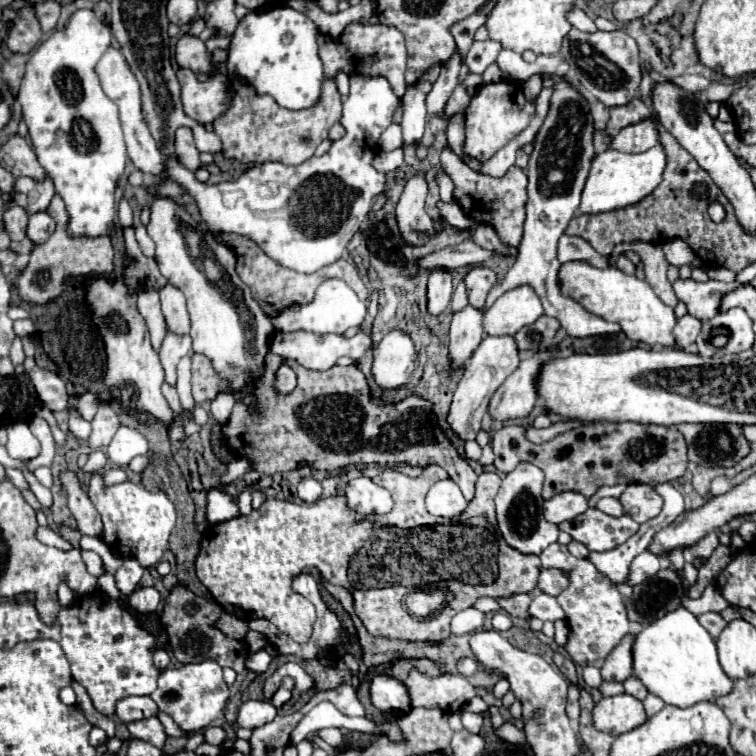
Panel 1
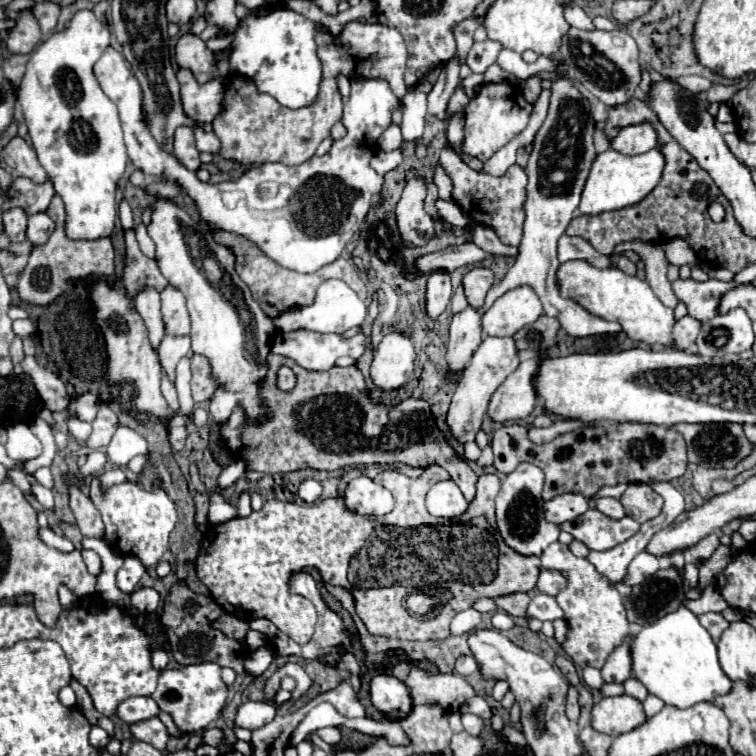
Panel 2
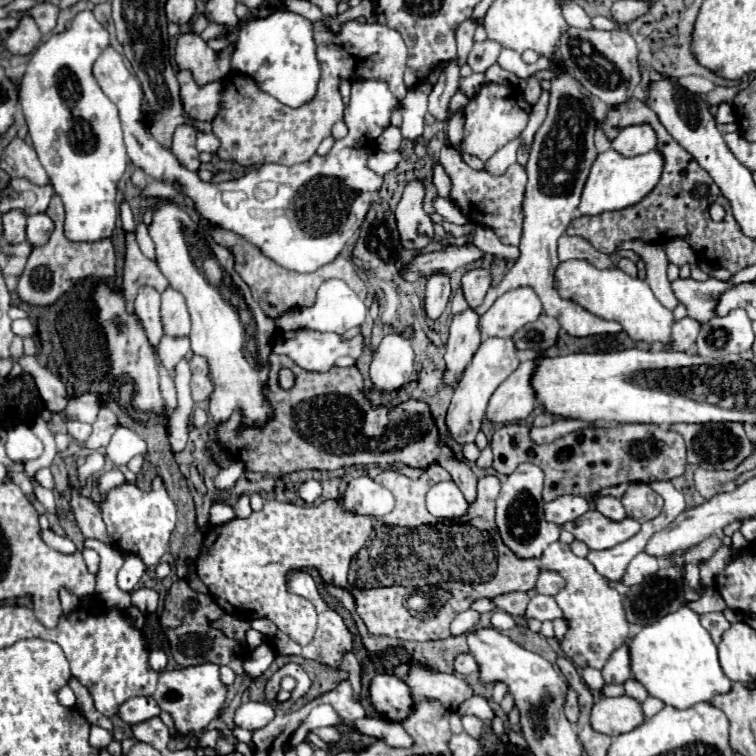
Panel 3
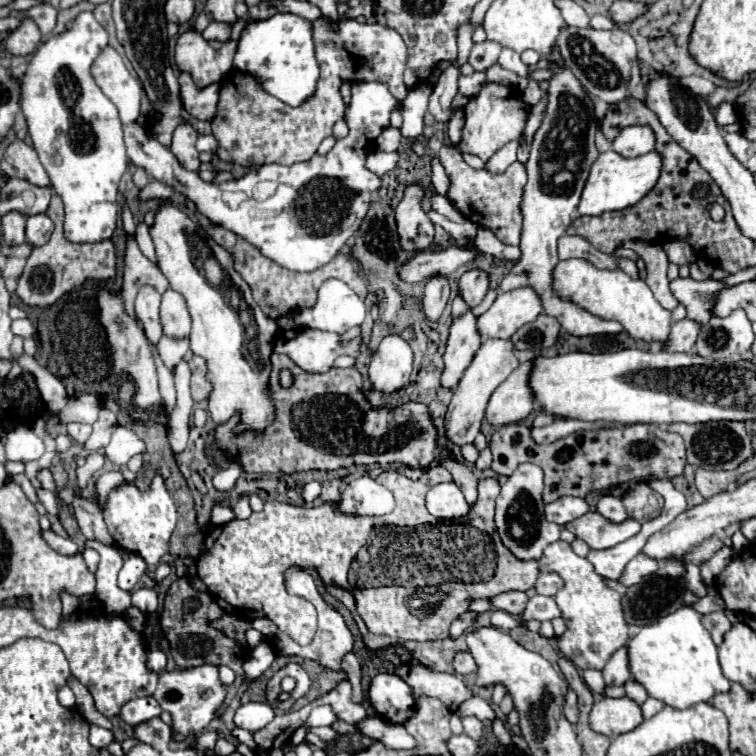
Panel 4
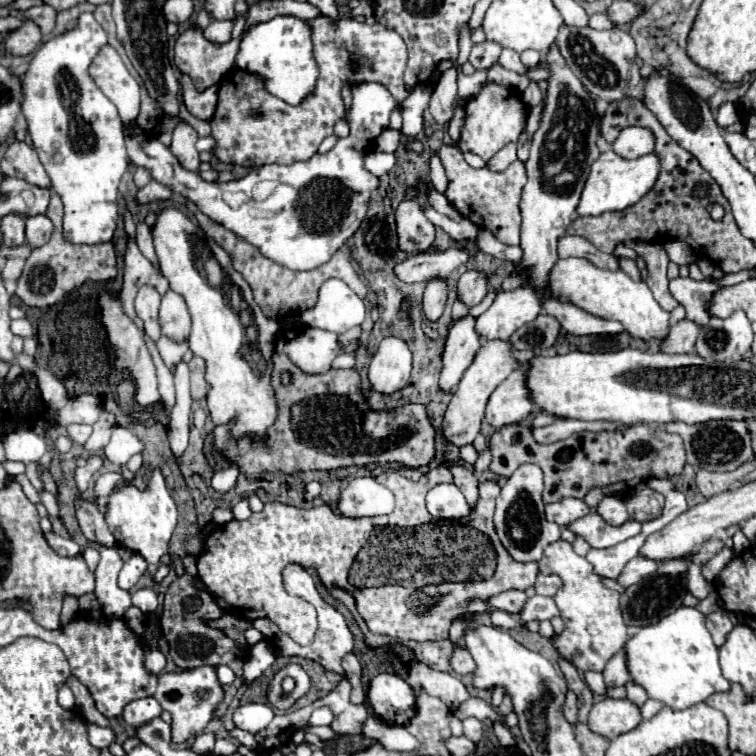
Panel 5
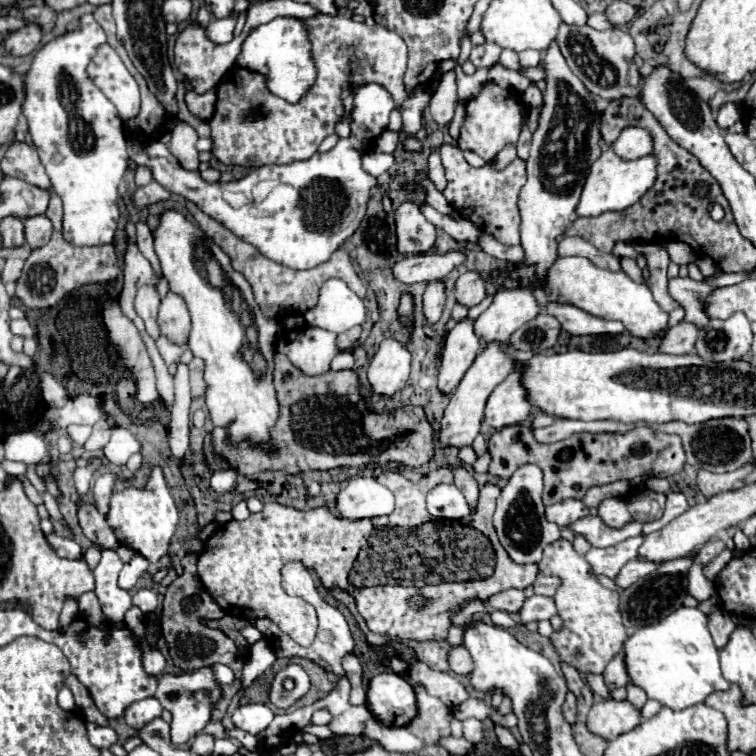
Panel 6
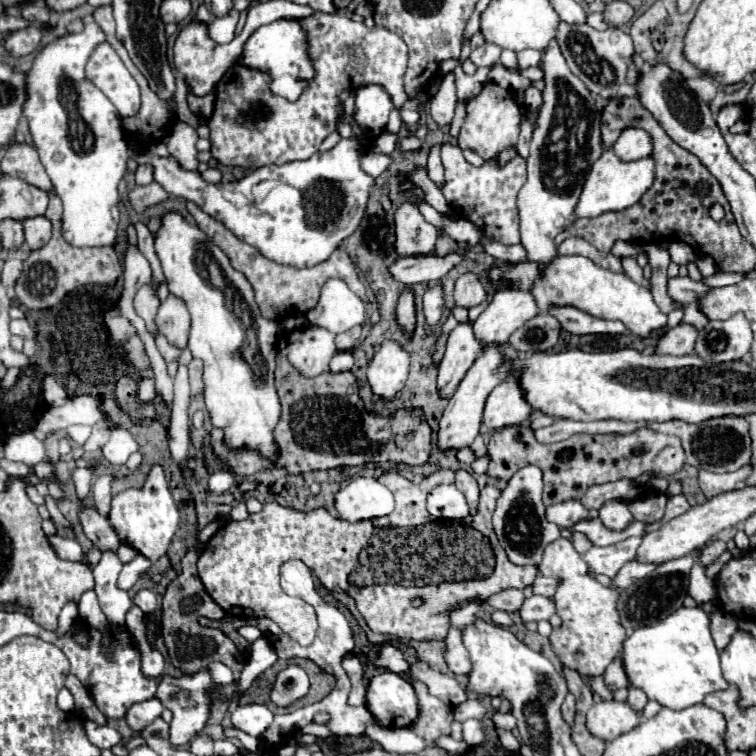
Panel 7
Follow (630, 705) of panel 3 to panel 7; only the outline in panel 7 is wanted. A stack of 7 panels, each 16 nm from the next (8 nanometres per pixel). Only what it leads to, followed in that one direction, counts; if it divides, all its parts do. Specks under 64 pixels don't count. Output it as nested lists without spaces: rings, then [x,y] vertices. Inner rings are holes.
[[[598,702],[586,714],[586,728],[604,742],[616,740],[620,734],[638,726],[640,718],[628,702]]]

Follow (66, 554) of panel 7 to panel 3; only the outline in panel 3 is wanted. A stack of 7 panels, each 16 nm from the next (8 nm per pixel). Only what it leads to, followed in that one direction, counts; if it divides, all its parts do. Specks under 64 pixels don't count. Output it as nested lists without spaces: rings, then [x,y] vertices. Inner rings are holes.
[[[42,530],[42,540],[44,540],[50,548],[54,548],[54,550],[58,550],[58,552],[62,552],[62,554],[72,554],[72,552],[76,552],[76,544],[74,544],[72,540],[68,540],[68,538],[64,538],[64,536],[58,536],[58,534],[54,534],[52,530]]]

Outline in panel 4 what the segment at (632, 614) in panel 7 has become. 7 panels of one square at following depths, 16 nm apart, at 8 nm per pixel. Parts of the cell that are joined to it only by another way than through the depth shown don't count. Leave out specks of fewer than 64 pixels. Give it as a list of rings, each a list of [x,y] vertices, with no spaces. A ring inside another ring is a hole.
[[[684,560],[664,562],[664,566],[660,566],[652,576],[644,578],[640,584],[630,586],[628,592],[622,596],[622,610],[626,624],[646,626],[658,622],[660,618],[672,614],[682,606],[684,592],[686,592],[686,562]]]

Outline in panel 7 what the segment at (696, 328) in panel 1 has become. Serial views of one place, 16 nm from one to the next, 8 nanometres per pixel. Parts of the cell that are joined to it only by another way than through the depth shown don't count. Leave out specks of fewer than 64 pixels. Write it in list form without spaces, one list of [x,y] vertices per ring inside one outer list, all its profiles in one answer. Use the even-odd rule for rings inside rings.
[[[678,324],[676,328],[668,330],[656,344],[656,354],[692,354],[698,330],[688,324]]]

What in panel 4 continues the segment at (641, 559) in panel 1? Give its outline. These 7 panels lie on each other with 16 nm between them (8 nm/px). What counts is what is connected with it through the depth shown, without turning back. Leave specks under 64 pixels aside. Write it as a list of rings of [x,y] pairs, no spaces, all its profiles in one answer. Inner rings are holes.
[[[638,554],[634,560],[628,562],[628,566],[624,568],[624,572],[622,572],[618,582],[622,586],[632,586],[632,584],[638,584],[646,574],[652,574],[652,572],[656,572],[656,562],[654,562],[654,566],[648,566],[646,556]]]

